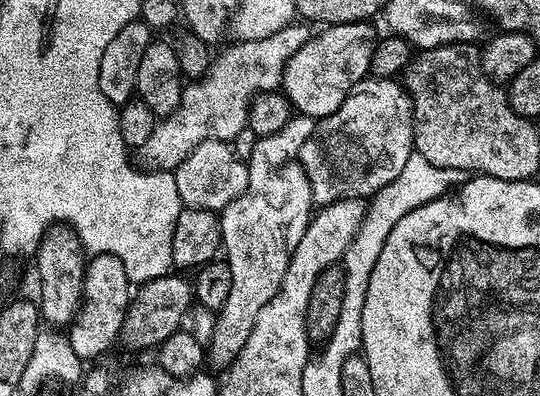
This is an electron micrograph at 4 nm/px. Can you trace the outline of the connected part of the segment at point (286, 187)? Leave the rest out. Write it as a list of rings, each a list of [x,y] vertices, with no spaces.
[[[294,115],[288,121],[286,127],[282,127],[282,131],[278,131],[269,137],[259,138],[255,142],[256,146],[252,149],[252,158],[247,158],[246,164],[248,167],[248,186],[242,195],[238,195],[238,199],[234,199],[224,210],[219,214],[218,220],[220,222],[220,236],[222,238],[222,253],[230,267],[230,275],[232,282],[230,283],[230,295],[226,299],[226,303],[215,314],[216,326],[212,329],[212,349],[210,345],[210,357],[216,361],[221,361],[224,367],[232,364],[236,355],[242,351],[242,347],[246,343],[246,339],[250,335],[250,331],[254,331],[254,319],[258,319],[258,311],[262,311],[262,307],[266,307],[266,303],[270,303],[270,299],[274,299],[274,295],[278,291],[278,287],[282,283],[282,275],[286,275],[286,267],[290,267],[290,255],[294,255],[294,247],[298,247],[298,242],[301,241],[302,235],[306,231],[308,222],[312,220],[314,212],[314,198],[312,196],[312,187],[310,179],[303,165],[300,164],[300,148],[307,140],[312,138],[313,133],[316,131],[317,122],[313,118],[305,117],[303,115]]]

